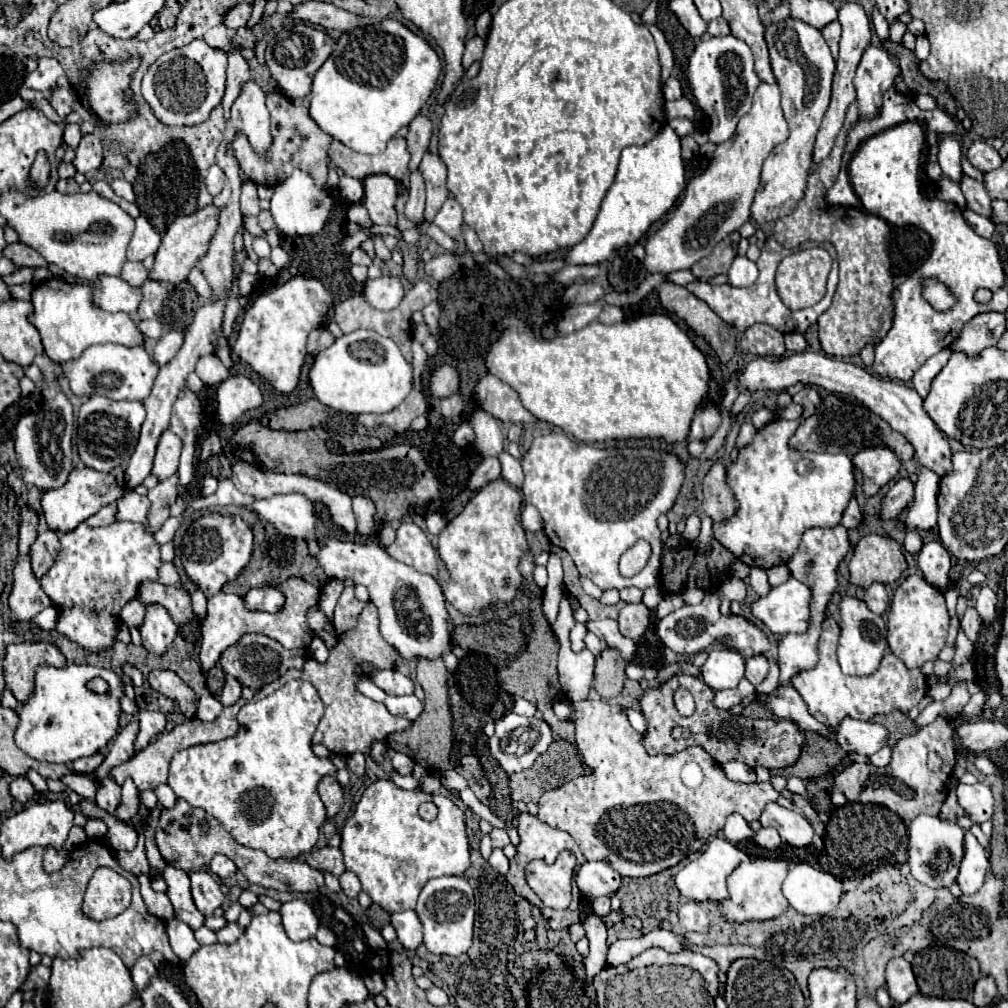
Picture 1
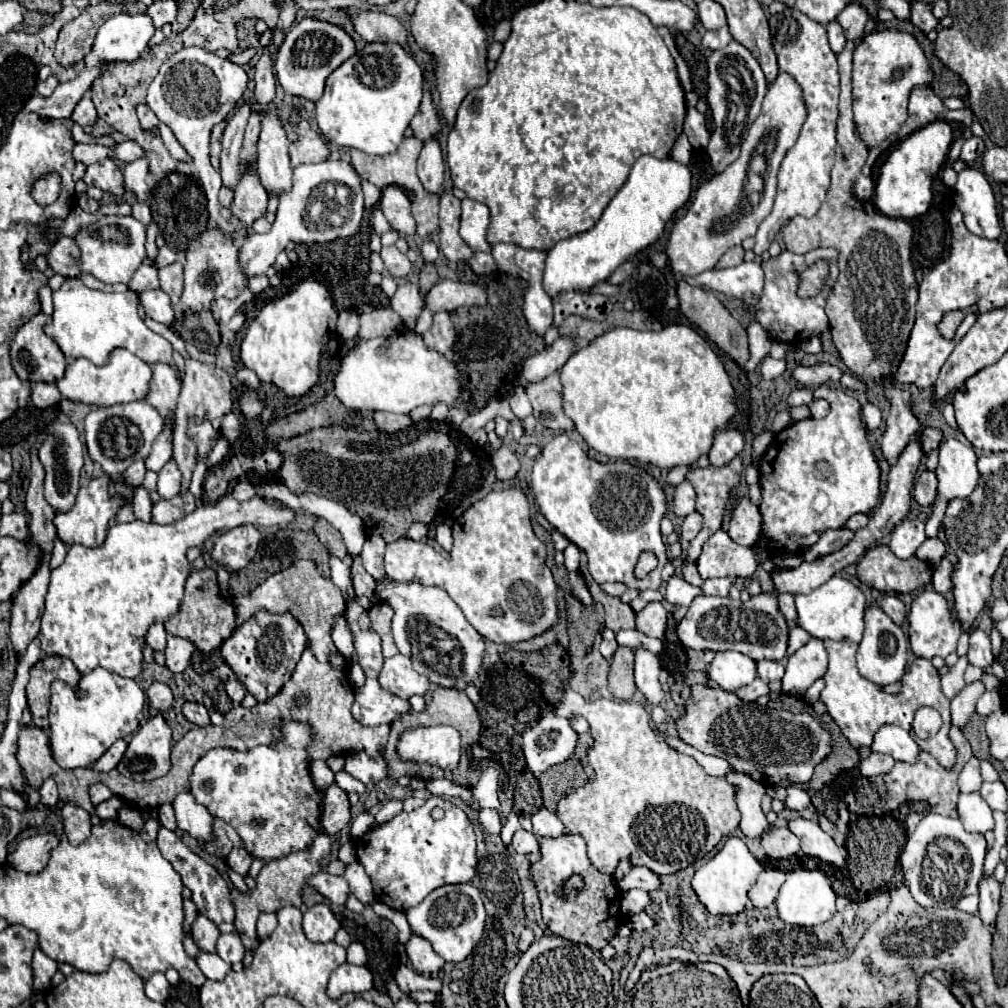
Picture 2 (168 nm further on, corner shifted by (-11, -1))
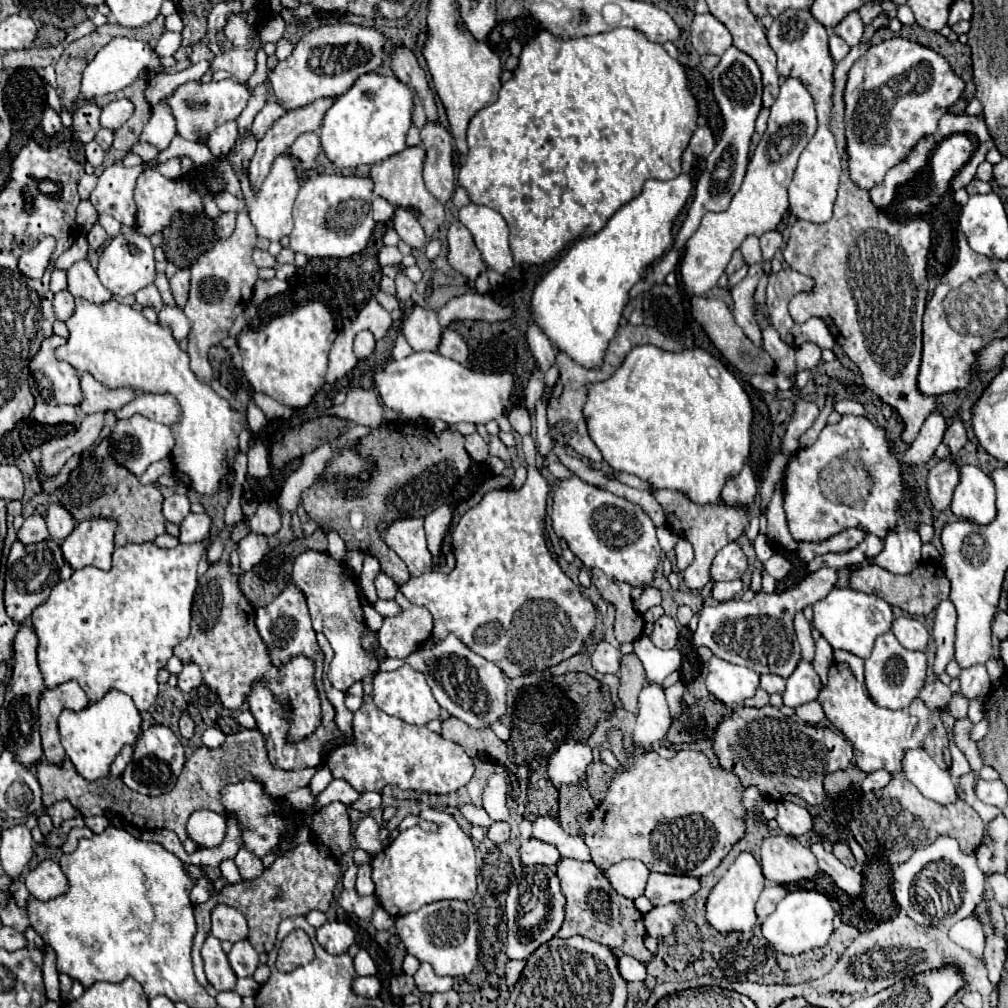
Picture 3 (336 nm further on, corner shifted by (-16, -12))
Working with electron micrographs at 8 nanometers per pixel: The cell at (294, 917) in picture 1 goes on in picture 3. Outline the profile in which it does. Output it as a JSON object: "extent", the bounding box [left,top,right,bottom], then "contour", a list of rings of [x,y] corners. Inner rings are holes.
{"extent":[316,922,354,954],"contour":[[[326,922],[316,930],[320,946],[328,954],[342,954],[354,944],[354,930],[344,922]]]}

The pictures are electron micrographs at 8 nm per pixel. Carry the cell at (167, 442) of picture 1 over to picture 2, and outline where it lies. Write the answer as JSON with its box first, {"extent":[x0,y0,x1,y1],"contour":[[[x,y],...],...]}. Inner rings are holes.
{"extent":[157,459,181,499],"contour":[[[171,459],[161,471],[159,471],[159,483],[157,491],[161,499],[173,499],[181,491],[181,471],[177,469],[177,463]]]}

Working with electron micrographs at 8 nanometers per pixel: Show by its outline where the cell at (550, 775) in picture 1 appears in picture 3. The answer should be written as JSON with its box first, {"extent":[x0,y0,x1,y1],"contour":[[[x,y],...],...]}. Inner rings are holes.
{"extent":[558,784,596,834],"contour":[[[564,784],[558,788],[558,792],[560,792],[558,820],[568,834],[578,834],[576,816],[582,812],[594,810],[596,804],[594,804],[590,792],[582,784]]]}

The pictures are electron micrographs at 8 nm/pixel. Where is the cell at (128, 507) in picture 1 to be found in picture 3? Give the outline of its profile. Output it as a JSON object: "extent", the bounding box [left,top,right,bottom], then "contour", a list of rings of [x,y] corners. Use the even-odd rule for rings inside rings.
{"extent":[180,514,210,542],"contour":[[[188,514],[180,524],[180,542],[198,542],[210,534],[210,516],[208,514]]]}

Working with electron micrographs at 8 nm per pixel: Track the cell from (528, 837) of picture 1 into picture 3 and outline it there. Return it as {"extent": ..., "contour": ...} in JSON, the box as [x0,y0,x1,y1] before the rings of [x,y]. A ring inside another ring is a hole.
{"extent":[556,858,652,962],"contour":[[[560,858],[556,864],[556,876],[560,880],[560,890],[564,894],[566,906],[564,906],[564,924],[560,932],[556,934],[558,938],[570,938],[570,936],[584,936],[590,938],[598,944],[604,944],[612,950],[612,954],[622,956],[628,954],[640,962],[650,962],[652,954],[644,948],[644,924],[642,924],[642,914],[636,910],[634,902],[616,894],[612,890],[610,882],[606,876],[598,872],[594,862],[580,862],[572,858]]]}

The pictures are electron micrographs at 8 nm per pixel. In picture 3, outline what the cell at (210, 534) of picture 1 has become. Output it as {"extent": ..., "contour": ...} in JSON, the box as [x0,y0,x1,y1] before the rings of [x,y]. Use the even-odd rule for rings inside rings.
{"extent":[238,534,266,572],"contour":[[[248,534],[238,542],[238,556],[240,556],[240,568],[246,572],[254,564],[258,564],[266,554],[266,536],[260,534]]]}

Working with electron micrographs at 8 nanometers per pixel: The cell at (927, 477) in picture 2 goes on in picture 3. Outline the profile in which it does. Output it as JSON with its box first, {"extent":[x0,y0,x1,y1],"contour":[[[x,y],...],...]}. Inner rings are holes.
{"extent":[926,460,960,512],"contour":[[[938,460],[926,480],[928,486],[928,498],[932,502],[932,508],[942,512],[950,506],[952,490],[956,488],[956,482],[960,480],[958,466],[952,460]]]}

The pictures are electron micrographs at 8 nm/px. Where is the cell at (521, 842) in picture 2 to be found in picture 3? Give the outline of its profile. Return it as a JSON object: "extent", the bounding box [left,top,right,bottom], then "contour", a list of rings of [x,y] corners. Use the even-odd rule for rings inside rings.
{"extent":[520,838,560,866],"contour":[[[530,838],[530,840],[522,842],[520,856],[522,856],[522,864],[526,864],[526,866],[530,866],[530,864],[554,866],[560,860],[560,854],[554,846],[546,844],[546,842],[540,842],[536,838]]]}

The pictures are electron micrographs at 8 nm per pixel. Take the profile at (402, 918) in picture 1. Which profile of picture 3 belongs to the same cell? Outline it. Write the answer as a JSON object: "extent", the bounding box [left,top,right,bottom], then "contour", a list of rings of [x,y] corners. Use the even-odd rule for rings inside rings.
{"extent":[414,962,454,992],"contour":[[[428,962],[420,964],[418,972],[414,974],[414,980],[420,992],[446,992],[454,984],[452,976],[436,976]]]}

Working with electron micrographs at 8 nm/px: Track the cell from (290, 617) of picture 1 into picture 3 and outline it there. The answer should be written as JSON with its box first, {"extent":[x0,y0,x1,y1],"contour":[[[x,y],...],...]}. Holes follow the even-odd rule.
{"extent":[290,550,386,692],"contour":[[[308,550],[296,558],[290,584],[294,584],[304,594],[314,630],[324,632],[324,636],[328,638],[334,650],[334,658],[328,668],[328,680],[332,682],[332,686],[346,692],[354,680],[374,676],[378,662],[384,660],[386,654],[380,650],[380,658],[372,658],[362,650],[360,634],[368,628],[364,624],[364,616],[358,600],[358,588],[350,572],[346,570],[346,566],[340,566],[340,562],[332,560],[328,554]]]}

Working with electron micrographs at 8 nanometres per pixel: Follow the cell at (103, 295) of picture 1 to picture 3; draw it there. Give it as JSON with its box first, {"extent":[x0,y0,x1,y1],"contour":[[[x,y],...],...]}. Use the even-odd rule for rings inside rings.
{"extent":[158,306,188,342],"contour":[[[164,306],[160,312],[158,312],[158,324],[162,328],[170,328],[172,330],[172,336],[176,342],[184,340],[188,336],[188,318],[184,316],[184,312],[176,306]]]}

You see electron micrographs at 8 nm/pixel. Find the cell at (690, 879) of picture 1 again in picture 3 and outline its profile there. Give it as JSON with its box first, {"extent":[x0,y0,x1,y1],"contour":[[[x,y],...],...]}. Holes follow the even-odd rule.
{"extent":[706,852,764,932],"contour":[[[750,852],[738,854],[734,864],[726,870],[726,874],[714,884],[706,900],[706,918],[718,932],[734,932],[742,930],[748,932],[756,924],[756,900],[764,890],[764,876],[758,860]]]}

